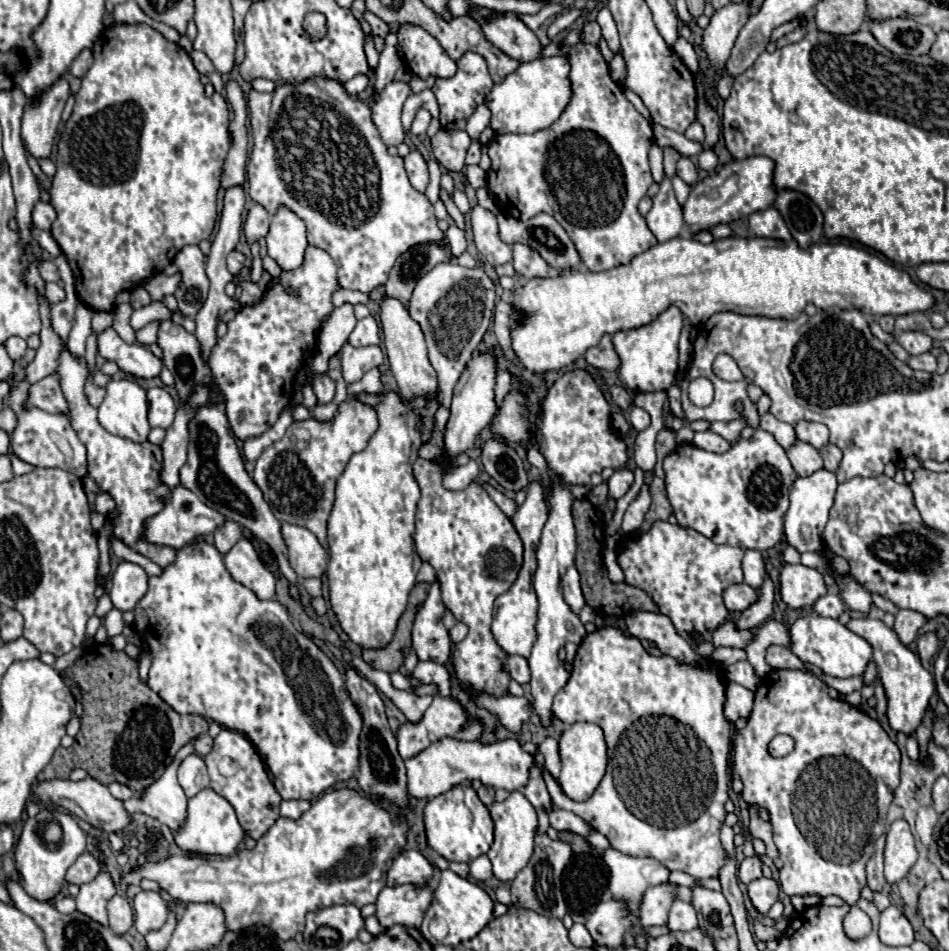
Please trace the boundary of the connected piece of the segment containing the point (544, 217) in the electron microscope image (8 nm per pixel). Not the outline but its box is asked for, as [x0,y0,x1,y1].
[498,214,580,270]

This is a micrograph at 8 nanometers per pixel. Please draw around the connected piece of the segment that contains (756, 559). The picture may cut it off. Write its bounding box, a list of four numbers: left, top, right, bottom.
[742,550,766,588]

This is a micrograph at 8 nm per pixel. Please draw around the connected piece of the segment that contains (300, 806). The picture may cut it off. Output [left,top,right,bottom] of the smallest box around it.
[280,800,310,820]

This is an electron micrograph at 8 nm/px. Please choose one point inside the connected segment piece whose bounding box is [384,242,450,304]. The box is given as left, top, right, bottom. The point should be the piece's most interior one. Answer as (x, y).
(417, 261)

